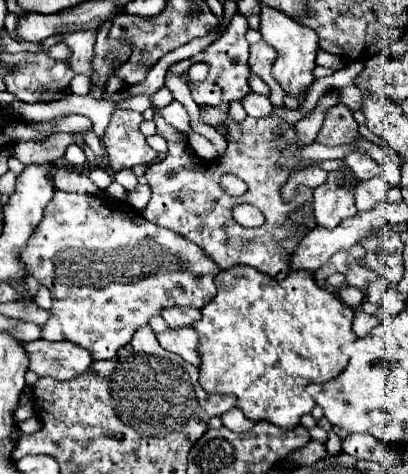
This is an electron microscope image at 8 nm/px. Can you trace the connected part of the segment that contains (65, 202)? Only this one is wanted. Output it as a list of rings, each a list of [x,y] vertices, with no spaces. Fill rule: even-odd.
[[[54,191],[54,199],[44,211],[44,219],[30,237],[22,259],[30,263],[30,275],[52,293],[50,321],[42,327],[42,339],[72,341],[86,347],[96,361],[112,359],[116,351],[132,341],[136,329],[160,315],[162,309],[188,305],[200,309],[216,295],[214,275],[220,271],[206,259],[204,251],[182,235],[146,221],[130,203],[108,201],[96,195]]]

